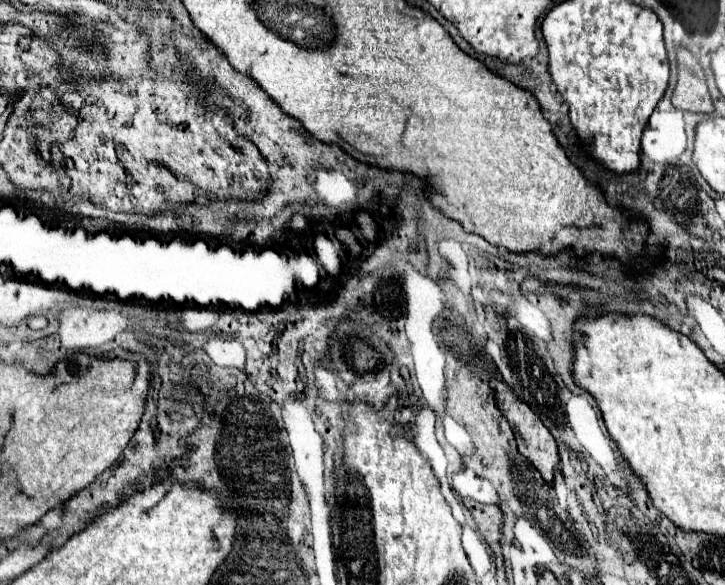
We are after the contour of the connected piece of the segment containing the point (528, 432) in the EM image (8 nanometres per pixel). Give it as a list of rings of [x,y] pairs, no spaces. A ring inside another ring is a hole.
[[[492,379],[490,385],[496,389],[496,403],[498,403],[498,407],[502,409],[502,413],[506,415],[506,419],[510,419],[510,425],[512,425],[512,431],[514,431],[514,435],[516,435],[520,453],[522,453],[528,461],[534,463],[534,467],[540,471],[540,475],[542,475],[542,479],[544,479],[546,483],[552,483],[552,481],[554,481],[554,475],[556,475],[556,471],[558,471],[558,467],[560,467],[558,445],[556,445],[552,433],[542,425],[542,421],[532,413],[532,409],[530,409],[524,401],[520,401],[520,399],[514,395],[514,391],[512,391],[510,385],[506,385],[506,383],[500,381],[500,379]]]

